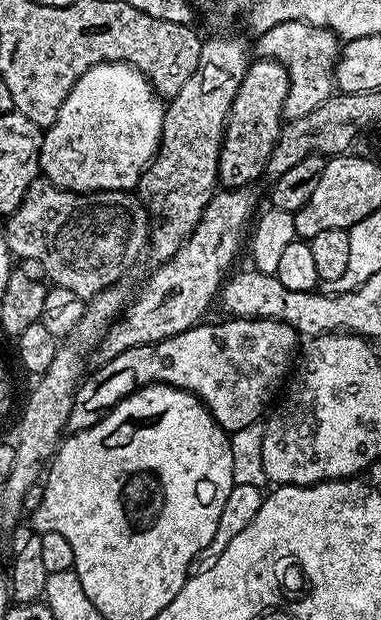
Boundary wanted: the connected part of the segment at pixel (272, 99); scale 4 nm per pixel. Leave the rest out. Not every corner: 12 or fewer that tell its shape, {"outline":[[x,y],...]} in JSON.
{"outline":[[252,60],[219,152],[219,185],[254,186],[284,127],[289,75]]}

